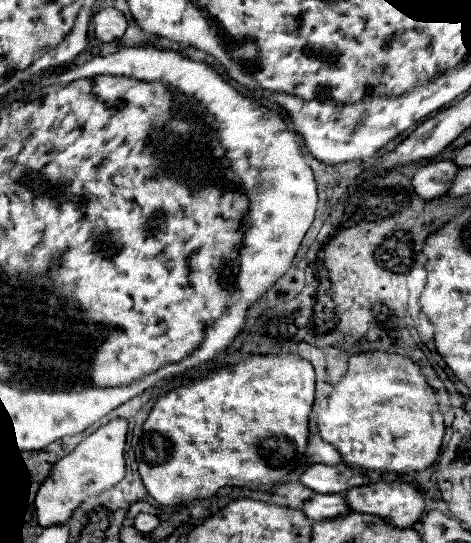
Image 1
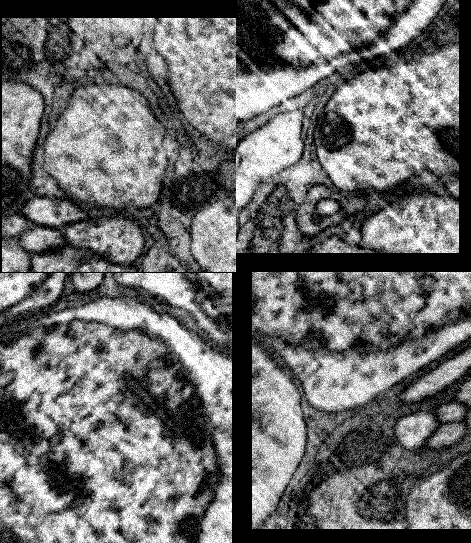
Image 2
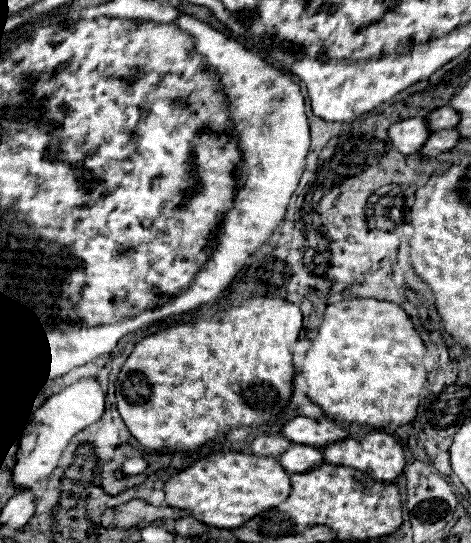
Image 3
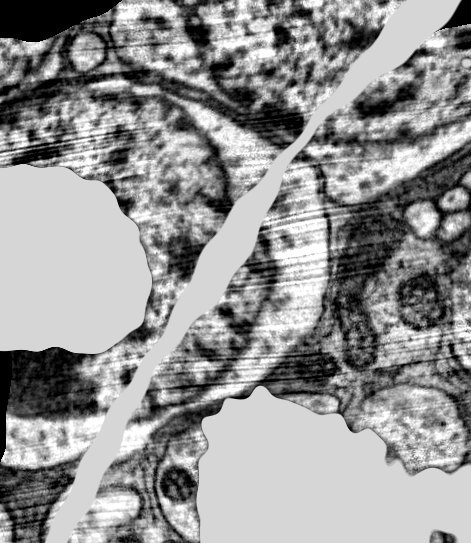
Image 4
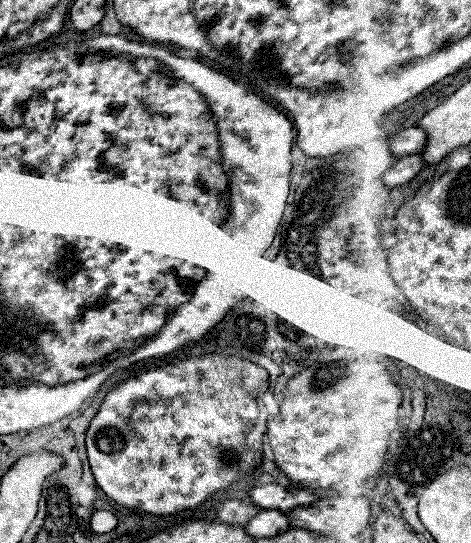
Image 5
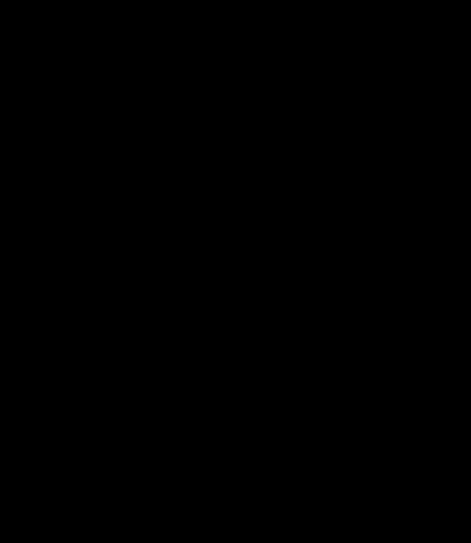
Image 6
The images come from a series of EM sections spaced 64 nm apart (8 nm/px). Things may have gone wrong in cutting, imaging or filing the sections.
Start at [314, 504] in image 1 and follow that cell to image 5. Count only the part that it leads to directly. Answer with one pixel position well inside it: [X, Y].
[266, 524]

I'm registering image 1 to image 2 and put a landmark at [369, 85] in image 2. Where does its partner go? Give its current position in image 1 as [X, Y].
[187, 398]

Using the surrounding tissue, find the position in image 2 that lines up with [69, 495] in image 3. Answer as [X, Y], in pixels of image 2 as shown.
[265, 235]

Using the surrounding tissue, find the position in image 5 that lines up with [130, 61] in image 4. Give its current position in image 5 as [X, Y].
[127, 18]

